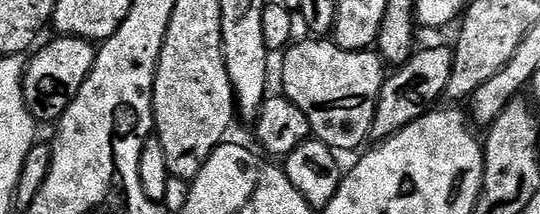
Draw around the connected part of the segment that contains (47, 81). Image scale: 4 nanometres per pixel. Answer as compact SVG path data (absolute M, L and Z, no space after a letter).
M56 35L26 65L23 74L23 97L29 114L37 122L51 120L57 122L65 110L77 98L81 86L86 82L87 75L95 61L96 45L80 36Z

